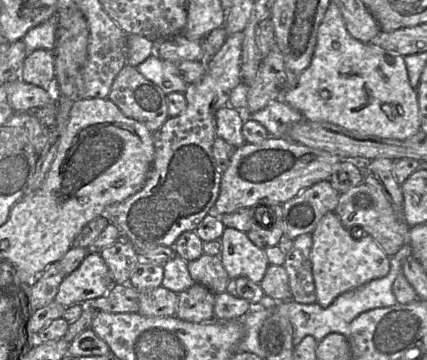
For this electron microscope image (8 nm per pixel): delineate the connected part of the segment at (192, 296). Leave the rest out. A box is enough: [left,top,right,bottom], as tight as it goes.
[176,283,216,323]

